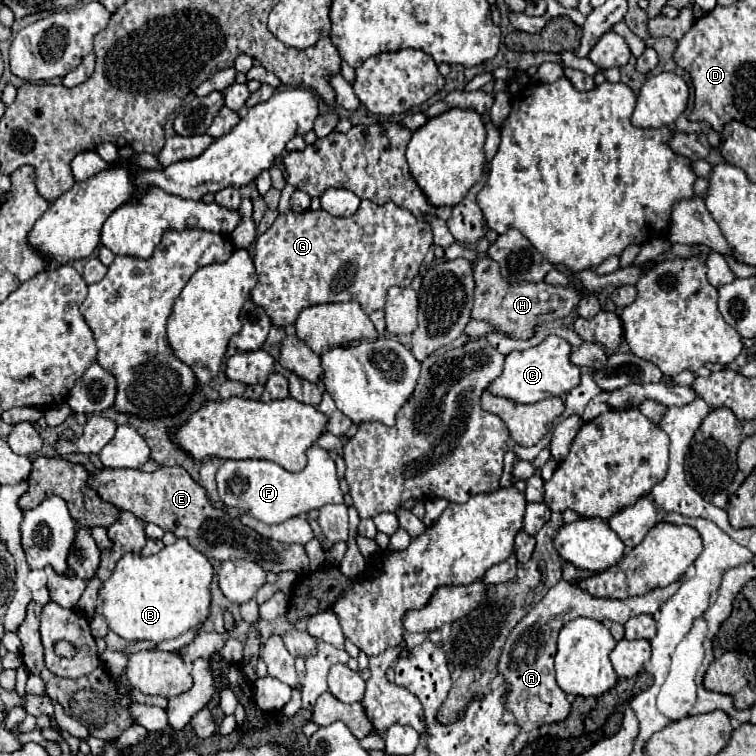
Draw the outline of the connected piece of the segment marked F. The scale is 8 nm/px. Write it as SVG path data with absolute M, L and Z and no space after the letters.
M316 443L308 449L308 465L300 473L286 471L274 461L222 461L216 473L216 483L218 495L230 511L252 515L254 519L260 519L264 523L282 523L290 517L320 509L328 503L342 503L342 489L336 477L334 459Z

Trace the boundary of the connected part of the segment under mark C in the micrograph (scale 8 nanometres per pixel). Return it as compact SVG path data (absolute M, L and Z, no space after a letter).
M548 335L536 347L526 351L512 351L504 359L504 369L498 379L494 379L488 387L492 395L512 399L514 403L536 403L552 395L564 395L580 381L580 369L570 363L570 343L562 337Z

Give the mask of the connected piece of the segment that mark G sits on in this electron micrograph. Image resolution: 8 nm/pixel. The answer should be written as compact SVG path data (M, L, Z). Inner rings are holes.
M364 199L354 217L332 217L322 209L282 213L274 225L256 239L254 245L258 283L252 289L252 299L256 305L264 307L274 325L284 327L292 325L306 305L316 303L338 303L354 299L368 315L376 309L384 309L386 293L390 287L410 287L428 249L432 247L432 229L426 221L418 221L410 211L398 209L394 203L376 205Z

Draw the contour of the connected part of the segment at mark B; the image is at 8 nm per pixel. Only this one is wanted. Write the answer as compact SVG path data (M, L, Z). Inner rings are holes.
M176 539L176 543L166 545L158 555L142 557L140 553L124 553L116 563L110 579L102 581L94 613L102 615L108 623L108 629L120 635L126 641L140 641L150 639L162 643L166 639L180 637L190 627L196 627L200 621L208 619L210 613L210 581L212 581L212 565L206 555L196 551L186 539Z

